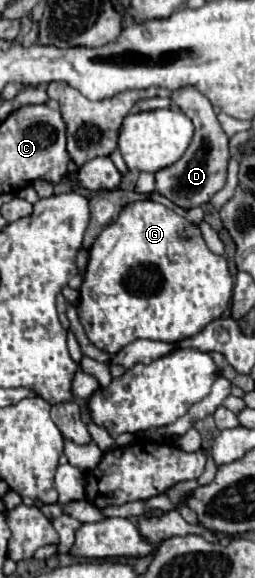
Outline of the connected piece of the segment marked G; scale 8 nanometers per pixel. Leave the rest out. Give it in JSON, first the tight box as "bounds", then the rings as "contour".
{"bounds":[78,200,234,354],"contour":[[[142,200],[128,204],[118,220],[108,224],[96,238],[80,288],[78,316],[92,344],[116,354],[140,338],[180,342],[198,334],[206,324],[224,314],[232,298],[232,288],[234,282],[226,260],[208,250],[198,226],[164,204]]]}

